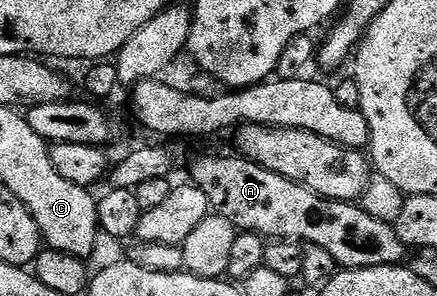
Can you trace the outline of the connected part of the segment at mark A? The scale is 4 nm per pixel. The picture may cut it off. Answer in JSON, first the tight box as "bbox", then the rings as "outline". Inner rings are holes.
{"bbox":[191,154,406,268],"outline":[[[239,154],[233,155],[200,155],[192,163],[191,182],[202,189],[208,198],[209,208],[223,213],[241,232],[254,231],[257,234],[273,239],[295,239],[303,244],[313,243],[326,249],[341,268],[354,267],[391,267],[405,262],[406,248],[398,237],[393,224],[382,221],[364,211],[363,206],[342,199],[327,199],[301,183],[290,181],[253,159],[245,159]]]}

